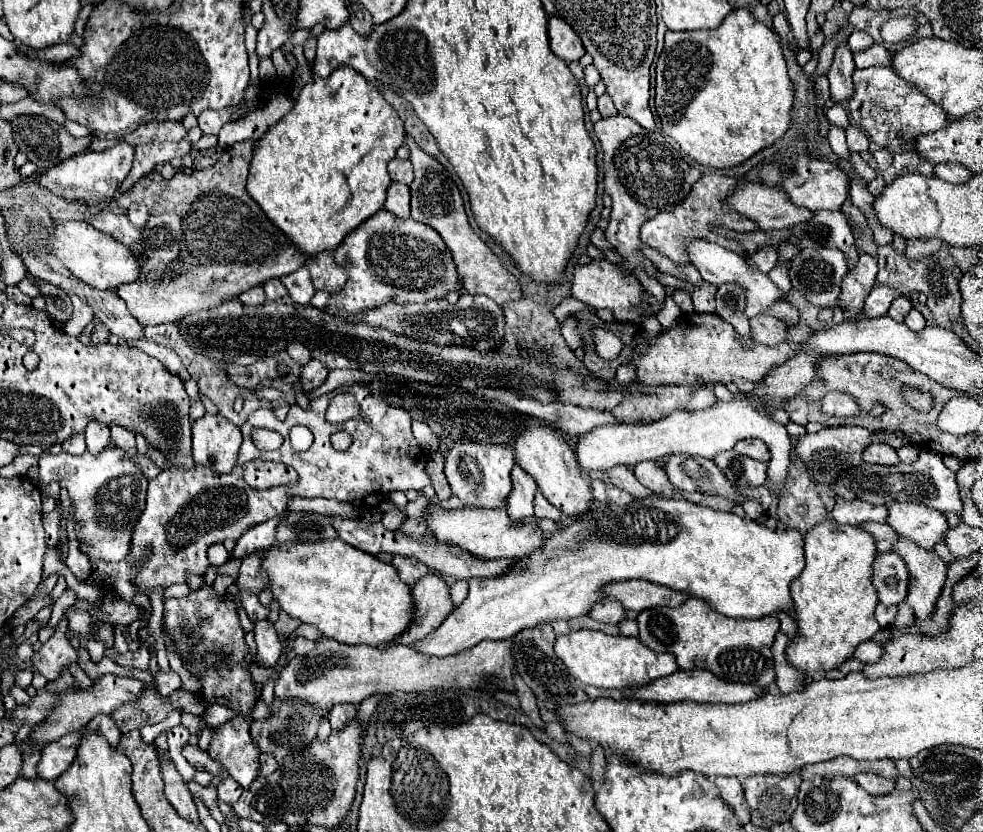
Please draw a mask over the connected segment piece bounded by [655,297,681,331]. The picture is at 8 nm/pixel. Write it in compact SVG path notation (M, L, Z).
M665 299L665 305L663 305L663 309L659 309L659 313L655 315L657 319L659 319L659 323L663 325L663 329L667 331L667 329L671 329L671 327L675 327L677 325L677 319L679 319L679 315L681 315L681 309L675 305L675 301L673 299Z

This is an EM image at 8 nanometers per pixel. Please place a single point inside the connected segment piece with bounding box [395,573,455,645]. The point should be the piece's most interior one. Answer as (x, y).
(433, 603)

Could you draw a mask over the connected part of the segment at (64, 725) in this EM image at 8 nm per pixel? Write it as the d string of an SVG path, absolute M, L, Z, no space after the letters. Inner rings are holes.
M159 671L159 675L155 677L153 683L145 683L145 681L137 681L137 679L129 679L129 677L119 677L119 675L101 675L99 679L93 681L91 689L79 689L79 691L63 693L63 697L59 697L59 705L55 705L55 709L51 709L51 713L43 719L43 723L37 723L33 727L33 731L29 733L29 739L35 741L37 745L45 745L45 743L57 741L59 737L63 737L67 733L79 731L95 715L99 715L99 713L113 713L119 705L137 699L143 687L155 687L163 697L167 697L169 693L173 693L173 691L177 691L181 687L181 679L173 671L169 671L169 673Z

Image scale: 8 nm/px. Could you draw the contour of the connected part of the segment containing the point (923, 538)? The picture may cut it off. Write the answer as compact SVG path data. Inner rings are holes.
M891 503L887 509L887 523L901 537L913 541L925 551L933 551L933 547L943 541L945 533L949 531L947 517L935 509L927 509L915 503Z

